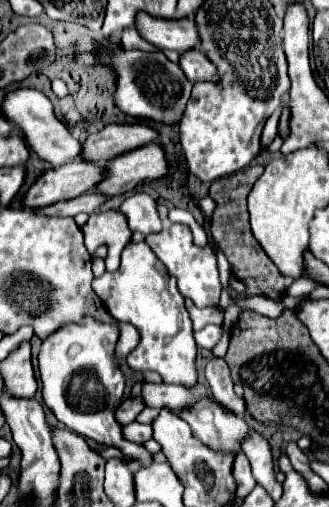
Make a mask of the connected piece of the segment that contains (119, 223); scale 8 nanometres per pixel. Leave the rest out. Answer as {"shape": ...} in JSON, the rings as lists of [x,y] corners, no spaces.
{"shape":[[[105,211],[99,215],[91,215],[83,227],[83,235],[89,253],[93,253],[99,245],[107,247],[107,257],[105,257],[107,271],[115,271],[119,267],[121,251],[131,241],[127,219],[119,211]]]}

